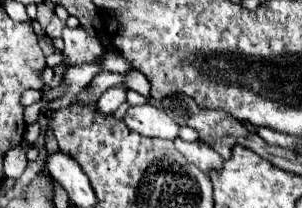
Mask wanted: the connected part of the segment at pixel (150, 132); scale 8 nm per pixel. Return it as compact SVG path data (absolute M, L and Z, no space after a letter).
M150 104L144 106L132 106L124 114L124 124L132 128L134 132L150 138L170 138L174 140L178 136L178 124L166 116L166 112L156 110Z

